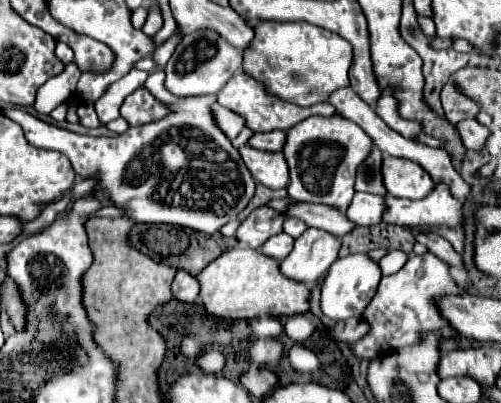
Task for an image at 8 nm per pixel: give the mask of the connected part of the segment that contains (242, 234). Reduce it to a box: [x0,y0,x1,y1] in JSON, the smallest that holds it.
[234,207,284,249]

